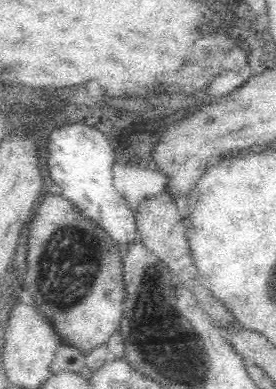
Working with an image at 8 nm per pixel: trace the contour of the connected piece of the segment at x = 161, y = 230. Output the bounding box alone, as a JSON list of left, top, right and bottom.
[135,191,202,292]

